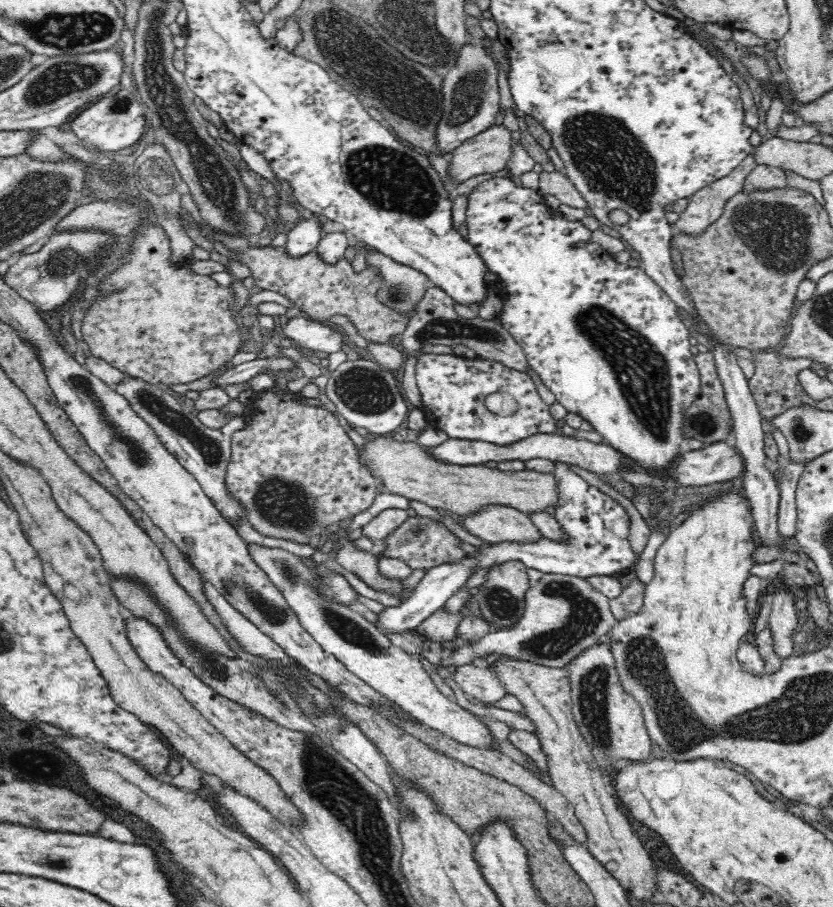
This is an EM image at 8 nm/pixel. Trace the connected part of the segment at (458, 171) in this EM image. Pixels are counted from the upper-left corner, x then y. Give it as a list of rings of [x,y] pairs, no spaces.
[[[492,125],[488,130],[464,141],[448,158],[448,176],[443,183],[451,188],[472,177],[504,170],[513,153],[510,136],[512,133],[503,125]]]

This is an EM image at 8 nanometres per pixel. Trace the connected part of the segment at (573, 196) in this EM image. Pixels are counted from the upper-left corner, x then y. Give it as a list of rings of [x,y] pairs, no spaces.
[[[543,170],[540,174],[540,188],[538,192],[542,196],[544,194],[555,196],[561,204],[571,208],[587,208],[586,200],[584,200],[580,192],[560,170],[555,170],[554,172]]]

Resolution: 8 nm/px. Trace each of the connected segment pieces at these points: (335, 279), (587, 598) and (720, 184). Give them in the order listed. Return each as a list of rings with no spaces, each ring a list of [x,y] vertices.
[[[206,226],[202,228],[202,234],[209,240],[222,241],[228,250],[240,250],[242,255],[239,260],[251,270],[256,286],[285,296],[295,302],[303,314],[309,314],[312,319],[326,320],[334,314],[344,314],[352,320],[360,336],[384,344],[390,343],[390,338],[400,336],[411,318],[411,314],[402,315],[394,312],[388,305],[382,305],[377,300],[381,282],[376,275],[376,269],[372,267],[357,274],[344,257],[336,264],[330,265],[324,263],[315,250],[301,257],[290,257],[284,247],[272,248],[266,242],[225,236],[210,228],[206,234]]]
[[[544,573],[526,591],[525,612],[512,628],[491,631],[480,637],[473,646],[464,645],[450,656],[446,653],[443,664],[460,666],[471,663],[476,657],[496,654],[550,667],[564,667],[584,648],[597,644],[598,639],[608,634],[617,623],[609,602],[610,599],[596,590],[587,579]]]
[[[750,153],[730,175],[712,182],[688,198],[687,210],[680,214],[680,219],[672,227],[686,235],[700,235],[704,228],[722,216],[726,201],[743,190],[746,178],[757,166]]]

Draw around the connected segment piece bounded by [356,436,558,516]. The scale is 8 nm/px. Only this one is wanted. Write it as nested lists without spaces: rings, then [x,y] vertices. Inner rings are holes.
[[[378,436],[365,440],[362,446],[358,447],[358,457],[360,465],[364,465],[374,479],[378,479],[391,494],[398,494],[418,502],[424,502],[428,506],[437,510],[446,511],[454,516],[470,514],[476,512],[480,506],[486,504],[504,504],[516,508],[520,512],[536,512],[536,510],[546,510],[548,506],[554,506],[558,502],[558,491],[556,491],[556,479],[550,473],[541,473],[524,469],[521,471],[504,471],[498,467],[489,467],[485,464],[474,464],[460,466],[450,464],[434,458],[431,450],[426,446],[414,441],[398,441],[394,437]]]

